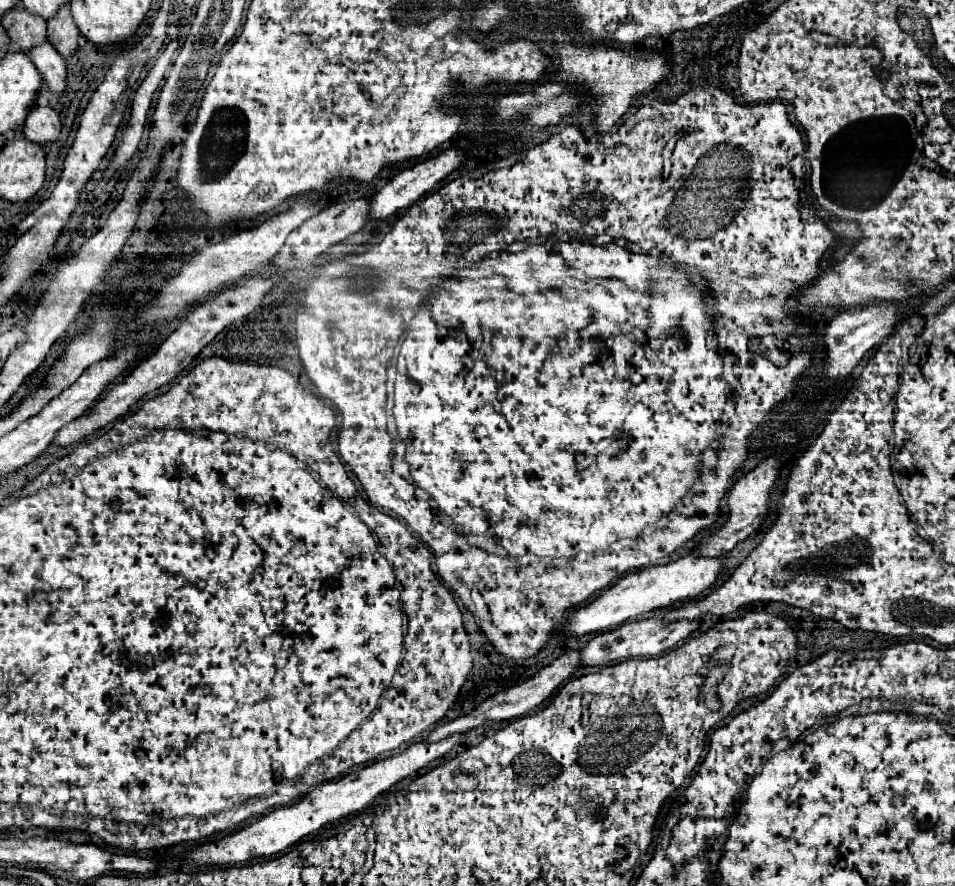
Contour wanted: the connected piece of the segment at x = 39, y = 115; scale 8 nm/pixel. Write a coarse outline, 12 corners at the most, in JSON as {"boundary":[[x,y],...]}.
{"boundary":[[36,105],[24,137],[38,145],[58,139],[62,121],[50,107]]}

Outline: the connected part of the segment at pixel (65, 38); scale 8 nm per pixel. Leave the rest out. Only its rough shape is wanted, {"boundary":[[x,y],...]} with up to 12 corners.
{"boundary":[[62,7],[48,25],[48,41],[62,57],[78,49],[78,27],[70,7]]}

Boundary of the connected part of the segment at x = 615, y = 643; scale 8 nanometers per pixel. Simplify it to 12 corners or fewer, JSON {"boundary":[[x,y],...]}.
{"boundary":[[700,619],[662,625],[624,623],[584,645],[580,667],[656,657],[700,627]]}

